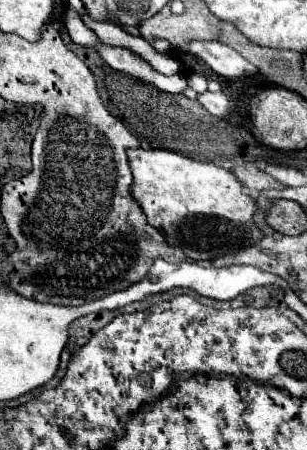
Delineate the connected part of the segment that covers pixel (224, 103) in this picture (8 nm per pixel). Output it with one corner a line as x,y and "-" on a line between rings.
204,91
196,97
196,101
214,117
224,117
228,111
230,111
230,101
224,93
210,93
210,91

